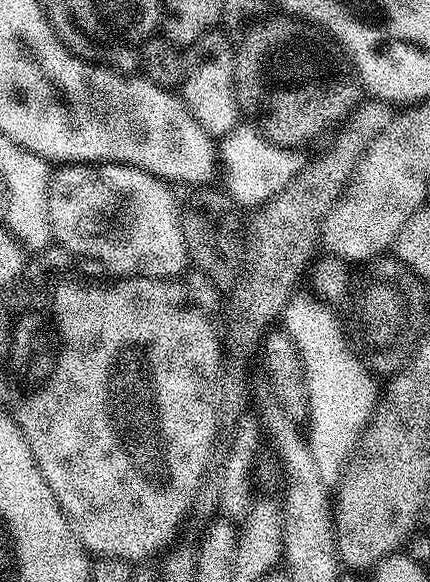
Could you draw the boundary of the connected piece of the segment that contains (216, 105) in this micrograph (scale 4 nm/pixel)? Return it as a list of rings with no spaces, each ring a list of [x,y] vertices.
[[[225,31],[204,34],[185,53],[182,66],[180,99],[192,118],[208,135],[221,138],[240,123],[238,96],[234,92],[234,53],[231,37]]]

